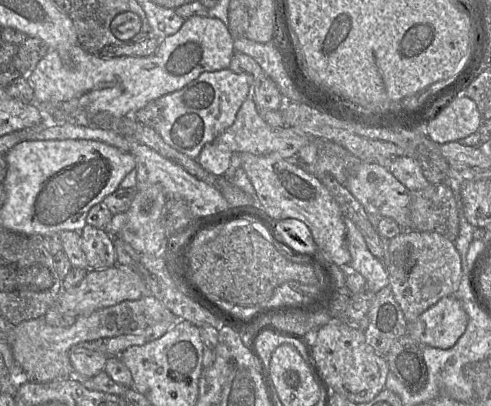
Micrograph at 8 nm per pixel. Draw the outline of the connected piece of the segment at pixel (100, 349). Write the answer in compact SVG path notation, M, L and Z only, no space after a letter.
M103 339L79 343L69 352L75 376L80 379L91 378L103 371L109 357Z

